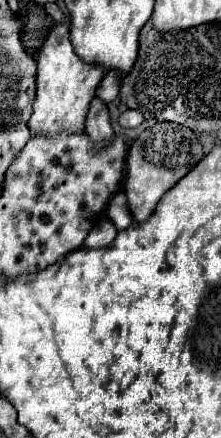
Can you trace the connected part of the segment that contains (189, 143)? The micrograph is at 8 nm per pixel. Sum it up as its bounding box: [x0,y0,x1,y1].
[124,122,202,222]

